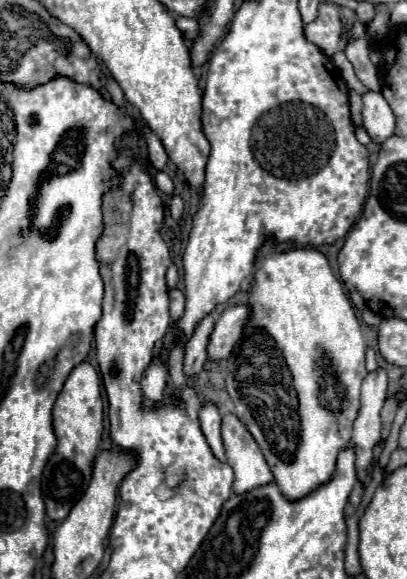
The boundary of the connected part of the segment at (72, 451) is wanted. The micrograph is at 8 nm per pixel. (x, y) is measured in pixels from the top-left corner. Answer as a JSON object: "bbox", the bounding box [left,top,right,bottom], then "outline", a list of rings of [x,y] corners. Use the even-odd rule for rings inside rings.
{"bbox":[42,361,102,521],"outline":[[[84,361],[74,367],[70,377],[66,379],[54,409],[54,433],[58,439],[58,447],[52,453],[44,477],[42,477],[42,493],[48,517],[54,521],[62,521],[74,503],[84,495],[90,475],[92,475],[92,459],[98,453],[98,443],[102,435],[102,397],[100,397],[100,379],[96,369]]]}

